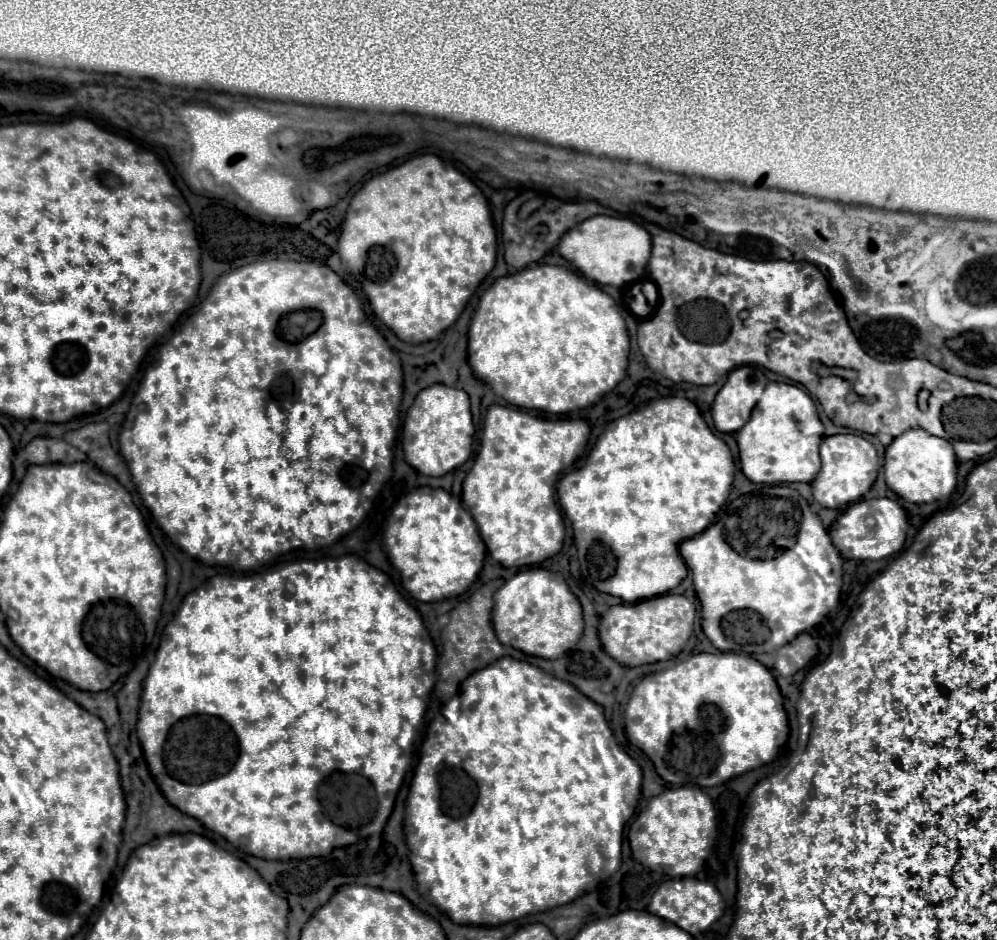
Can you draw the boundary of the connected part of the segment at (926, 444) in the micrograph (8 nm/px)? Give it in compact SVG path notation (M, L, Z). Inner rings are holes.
M906 430L886 448L884 476L892 492L896 492L906 502L924 504L936 500L948 500L956 488L956 454L952 444L944 438L936 438L926 430Z

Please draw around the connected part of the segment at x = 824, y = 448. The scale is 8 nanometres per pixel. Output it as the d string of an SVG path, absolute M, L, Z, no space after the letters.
M858 434L826 436L820 444L822 470L812 482L814 500L824 508L842 508L860 500L876 480L881 466L876 448Z

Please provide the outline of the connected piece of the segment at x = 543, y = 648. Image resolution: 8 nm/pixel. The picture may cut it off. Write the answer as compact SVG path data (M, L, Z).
M528 568L518 572L494 594L494 602L492 624L498 640L530 656L548 660L560 658L576 646L584 630L582 606L578 598L570 592L560 574L544 568Z

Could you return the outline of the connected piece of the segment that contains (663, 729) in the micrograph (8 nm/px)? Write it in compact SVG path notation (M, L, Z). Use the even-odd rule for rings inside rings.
M702 652L702 654L694 654L688 660L676 664L672 668L666 668L662 672L644 676L630 694L630 700L628 700L628 706L626 706L626 712L624 712L624 722L626 722L628 740L632 744L636 744L654 762L656 772L666 782L670 782L670 784L692 784L692 786L698 786L698 788L710 788L710 786L724 784L726 780L730 780L734 776L740 776L744 772L750 772L754 768L760 768L760 766L772 762L778 756L780 746L786 744L789 737L789 724L784 709L784 699L780 690L778 690L778 684L774 680L772 672L752 656L736 652L720 652L720 654L704 654Z

